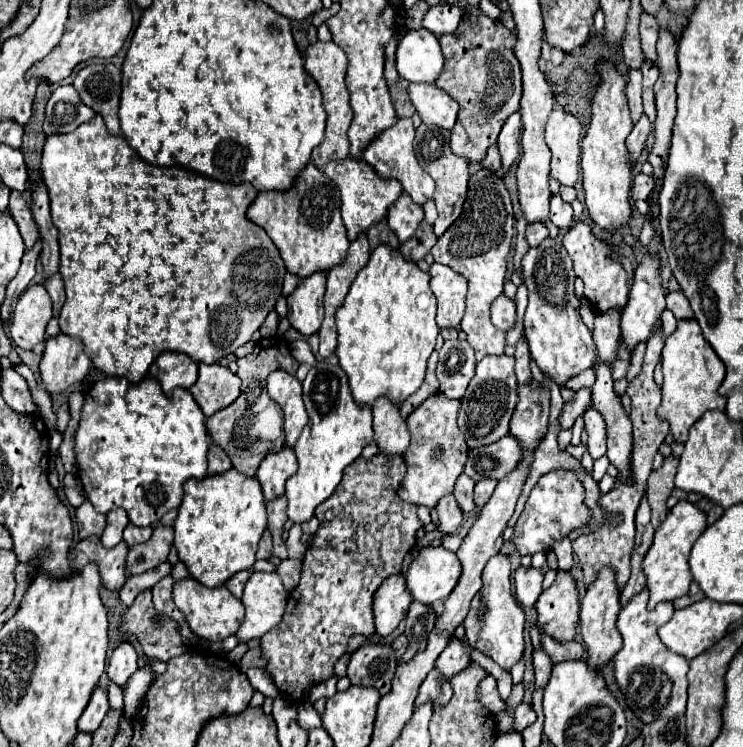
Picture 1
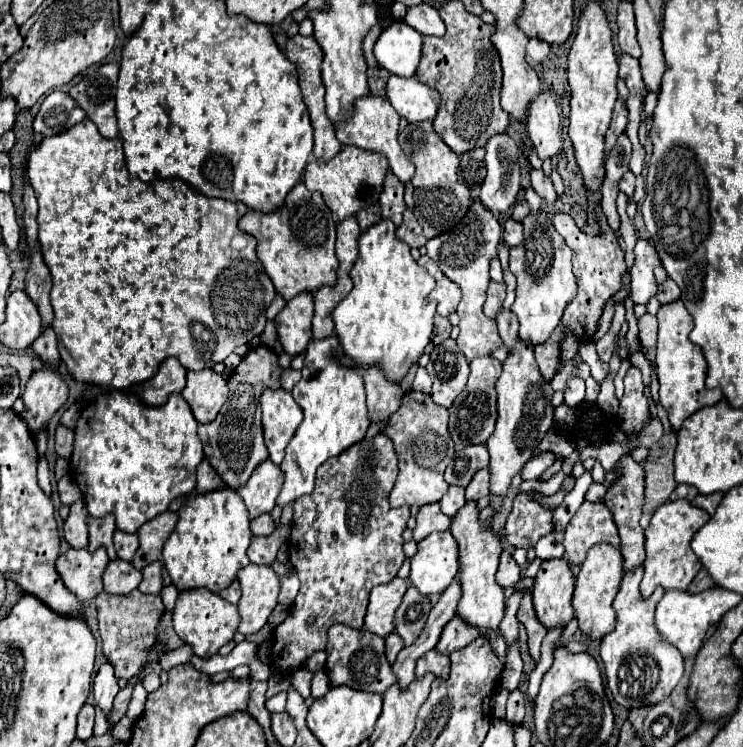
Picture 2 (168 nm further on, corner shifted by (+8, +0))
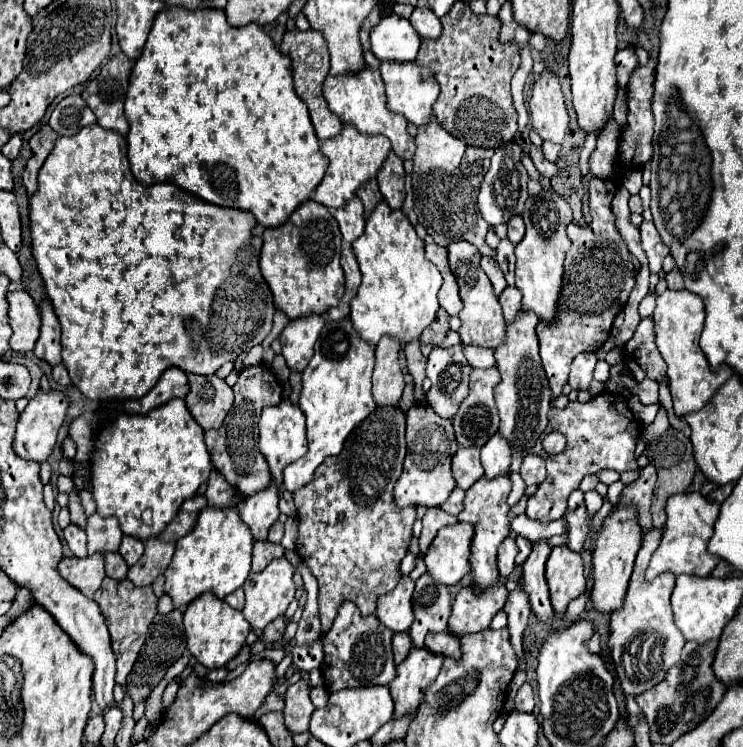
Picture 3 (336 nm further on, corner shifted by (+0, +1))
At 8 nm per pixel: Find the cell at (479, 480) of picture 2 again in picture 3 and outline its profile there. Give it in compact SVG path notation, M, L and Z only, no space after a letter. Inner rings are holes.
M501 434L491 436L489 442L481 448L481 462L483 462L487 478L495 478L499 474L509 472L511 446L507 444L507 440L503 440Z

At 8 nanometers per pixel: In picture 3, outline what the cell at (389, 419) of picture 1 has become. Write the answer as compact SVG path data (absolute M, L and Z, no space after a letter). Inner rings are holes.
M383 336L377 344L373 370L373 398L377 404L397 404L405 388L399 348L399 340L391 336Z

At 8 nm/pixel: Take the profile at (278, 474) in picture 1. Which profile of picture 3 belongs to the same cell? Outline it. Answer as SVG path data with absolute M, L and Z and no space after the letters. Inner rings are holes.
M275 484L239 502L239 508L237 508L239 518L251 530L253 540L267 540L267 530L279 518L277 502L279 502L279 490L275 488Z

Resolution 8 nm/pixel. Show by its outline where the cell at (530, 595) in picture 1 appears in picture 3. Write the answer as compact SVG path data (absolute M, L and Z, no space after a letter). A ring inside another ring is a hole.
M507 536L501 546L499 546L499 554L497 554L497 566L499 566L499 576L507 578L509 574L513 574L515 570L515 556L517 556L517 544L511 536Z

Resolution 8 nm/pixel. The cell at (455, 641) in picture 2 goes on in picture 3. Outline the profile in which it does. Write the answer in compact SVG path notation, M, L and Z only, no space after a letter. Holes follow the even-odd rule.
M503 582L493 584L483 592L475 592L473 586L463 586L453 602L453 614L449 620L449 632L465 636L489 628L493 616L503 608L509 592Z

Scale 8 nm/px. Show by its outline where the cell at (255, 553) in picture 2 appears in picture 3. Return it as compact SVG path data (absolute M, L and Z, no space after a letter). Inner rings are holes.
M257 542L253 546L253 562L251 562L251 572L261 572L271 560L281 558L285 554L285 548L281 544L271 544L271 542Z

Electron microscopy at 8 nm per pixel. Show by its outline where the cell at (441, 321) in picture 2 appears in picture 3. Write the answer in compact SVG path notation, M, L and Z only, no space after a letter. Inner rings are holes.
M439 308L439 312L437 312L435 318L437 318L437 320L435 320L429 328L423 330L421 344L433 344L433 346L439 346L439 344L443 342L445 334L447 334L447 330L449 330L449 314L447 314L443 308Z

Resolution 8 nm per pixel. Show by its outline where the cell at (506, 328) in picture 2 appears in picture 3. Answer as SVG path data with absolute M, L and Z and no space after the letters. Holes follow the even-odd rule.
M507 286L501 294L499 294L499 304L503 306L503 316L505 322L515 320L519 308L521 308L521 292L517 286Z

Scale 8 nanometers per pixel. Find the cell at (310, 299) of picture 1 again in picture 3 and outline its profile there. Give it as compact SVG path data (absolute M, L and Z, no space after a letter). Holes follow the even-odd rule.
M313 316L311 320L293 320L281 332L279 340L283 344L283 358L289 370L303 372L313 356L313 344L323 328L323 316Z

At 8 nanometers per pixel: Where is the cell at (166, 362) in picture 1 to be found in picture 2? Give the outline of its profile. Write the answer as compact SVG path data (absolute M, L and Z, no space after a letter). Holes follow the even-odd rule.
M167 357L159 365L155 377L143 383L143 393L141 393L143 403L163 405L171 393L181 393L185 385L185 375L187 375L187 369L179 363L179 359Z

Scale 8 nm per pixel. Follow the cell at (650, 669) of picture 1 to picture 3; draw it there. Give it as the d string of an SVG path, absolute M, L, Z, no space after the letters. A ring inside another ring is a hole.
M649 528L647 534L643 536L641 550L637 552L635 568L629 580L629 588L623 600L623 606L611 614L611 636L609 636L609 646L611 646L611 658L615 662L617 676L621 680L621 690L629 696L637 696L639 692L645 692L647 688L653 688L663 680L667 674L667 668L671 664L679 662L685 638L681 630L675 626L673 620L673 610L669 604L669 596L675 586L675 574L663 572L651 582L645 580L645 570L649 564L651 554L657 550L661 542L663 530L659 528Z

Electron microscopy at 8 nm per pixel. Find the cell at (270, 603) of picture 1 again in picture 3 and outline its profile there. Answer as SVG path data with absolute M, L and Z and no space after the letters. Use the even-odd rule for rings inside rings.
M277 558L273 560L263 572L259 574L249 574L243 590L245 590L245 608L243 608L243 616L247 618L247 622L257 628L263 630L269 622L273 622L275 618L283 616L287 606L291 604L291 600L295 598L295 584L293 584L293 564L287 558Z

